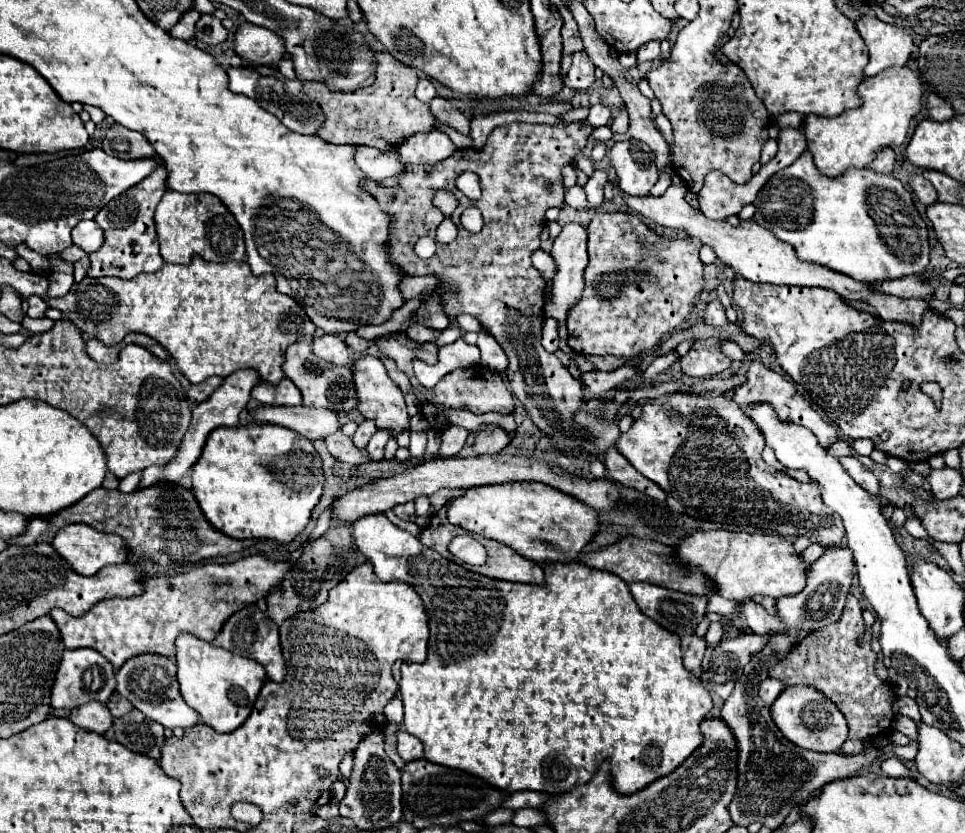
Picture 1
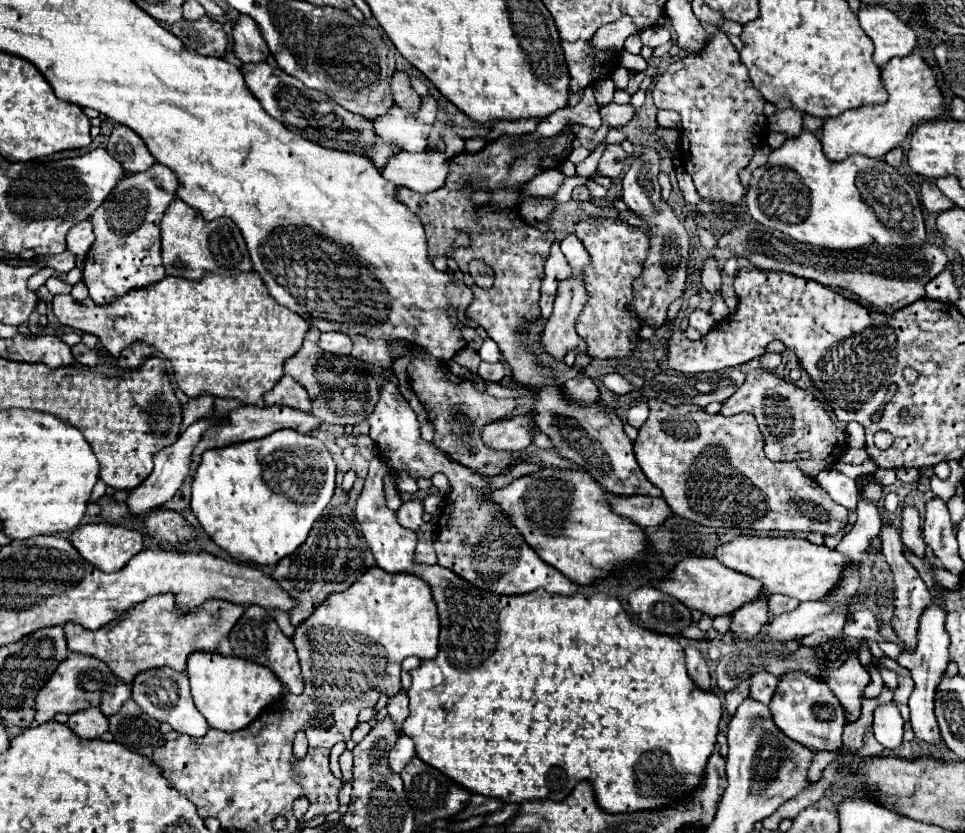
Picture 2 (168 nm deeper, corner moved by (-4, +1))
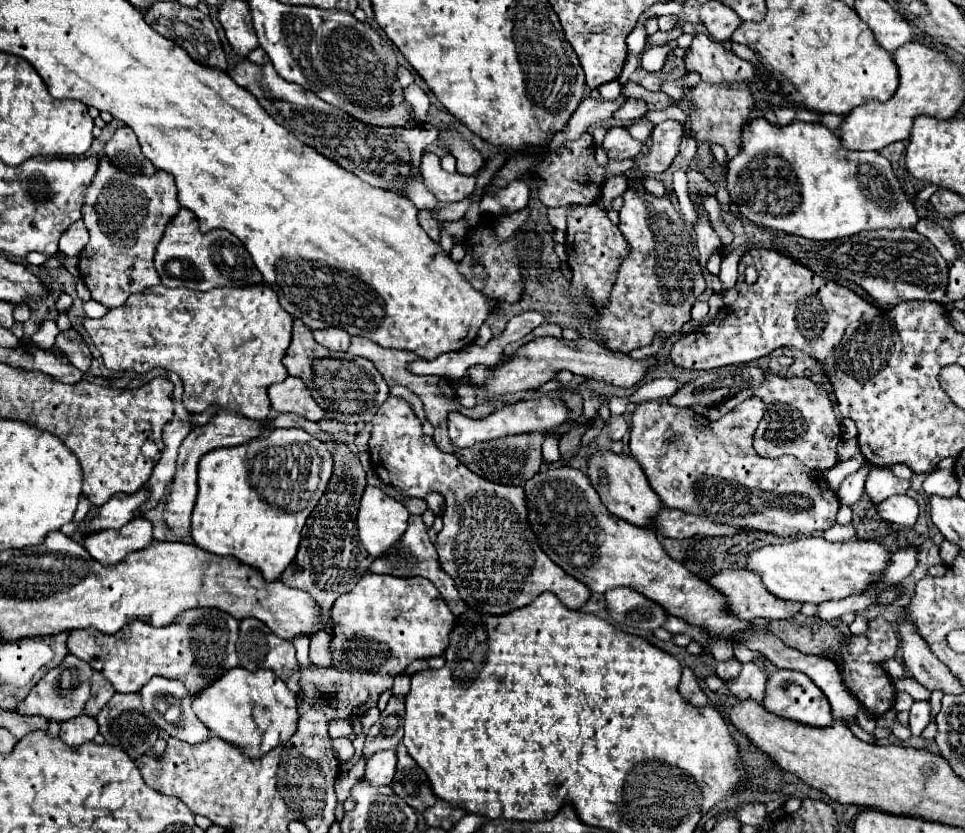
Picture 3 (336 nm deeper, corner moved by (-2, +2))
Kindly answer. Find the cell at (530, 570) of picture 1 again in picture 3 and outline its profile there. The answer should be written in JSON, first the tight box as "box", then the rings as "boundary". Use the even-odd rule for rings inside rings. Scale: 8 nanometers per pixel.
{"box":[368,396,590,614],"boundary":[[[396,396],[386,398],[386,402],[372,416],[372,434],[368,446],[376,474],[386,484],[398,488],[398,492],[402,492],[404,496],[426,498],[428,492],[440,492],[444,496],[444,528],[436,538],[436,550],[442,568],[454,578],[460,598],[466,604],[470,604],[478,612],[502,614],[534,602],[542,592],[554,592],[560,602],[572,610],[582,608],[582,604],[590,598],[590,590],[582,582],[568,576],[562,568],[558,568],[534,540],[534,532],[530,532],[530,526],[526,522],[526,504],[522,488],[488,482],[478,474],[470,472],[452,454],[444,454],[442,450],[438,450],[432,436],[422,434],[422,422],[416,418],[406,400]]]}

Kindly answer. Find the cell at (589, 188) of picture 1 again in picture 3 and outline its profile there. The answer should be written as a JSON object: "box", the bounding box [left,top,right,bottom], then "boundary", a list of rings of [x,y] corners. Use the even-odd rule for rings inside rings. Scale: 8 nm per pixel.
{"box":[602,126,642,160],"boundary":[[[614,126],[606,132],[606,138],[602,142],[602,148],[606,150],[608,158],[610,160],[626,160],[626,158],[634,158],[640,148],[642,148],[642,142],[634,140],[626,128],[622,126]]]}

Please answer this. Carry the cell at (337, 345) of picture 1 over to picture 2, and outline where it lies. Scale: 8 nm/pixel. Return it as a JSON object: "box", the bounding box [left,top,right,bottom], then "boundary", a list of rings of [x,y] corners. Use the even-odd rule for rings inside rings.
{"box":[320,333,352,355],"boundary":[[[322,333],[320,335],[320,349],[334,353],[334,355],[350,355],[352,341],[344,333]]]}

